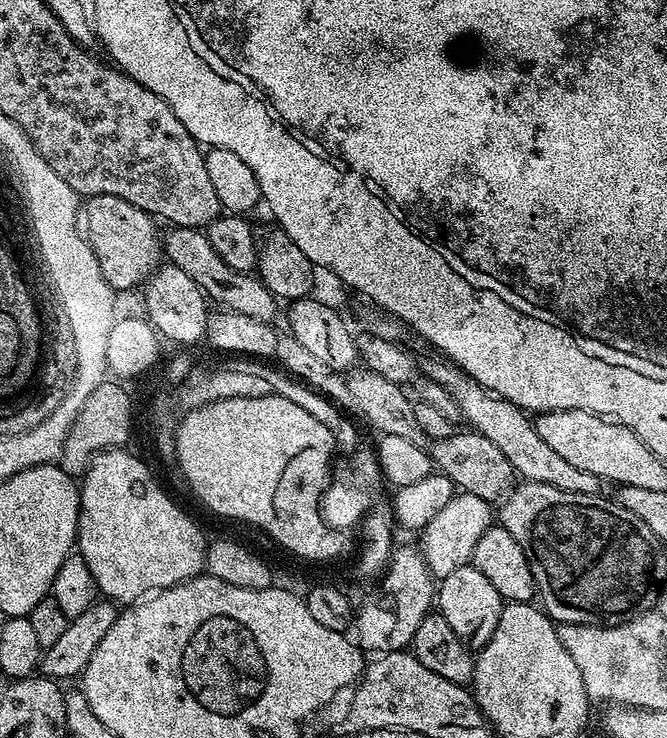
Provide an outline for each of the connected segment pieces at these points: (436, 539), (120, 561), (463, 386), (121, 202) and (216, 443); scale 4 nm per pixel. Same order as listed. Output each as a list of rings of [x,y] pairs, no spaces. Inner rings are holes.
[[[461,490],[453,494],[450,502],[446,502],[446,506],[442,506],[442,510],[438,510],[438,514],[434,514],[434,518],[430,518],[430,522],[419,533],[418,547],[433,577],[443,578],[465,567],[471,561],[474,546],[478,546],[478,538],[482,538],[484,531],[493,527],[493,524],[494,508],[491,503]]]
[[[108,448],[93,456],[79,481],[80,517],[76,531],[78,555],[90,566],[101,597],[120,606],[131,606],[157,590],[172,588],[183,580],[193,580],[205,571],[204,532],[160,489],[152,472],[124,448]]]
[[[435,358],[436,360],[423,361],[422,372],[429,380],[433,380],[442,386],[446,393],[450,394],[458,404],[461,410],[463,423],[467,425],[471,431],[484,435],[486,438],[494,442],[502,454],[506,456],[506,461],[510,462],[515,475],[524,480],[533,480],[534,482],[542,482],[546,486],[558,486],[558,490],[570,490],[574,494],[590,494],[597,495],[601,491],[602,481],[594,474],[586,474],[586,470],[578,470],[578,466],[570,466],[570,462],[565,462],[560,455],[550,447],[546,442],[542,442],[536,429],[533,417],[525,412],[523,408],[514,406],[509,400],[501,400],[499,396],[492,395],[487,392],[478,382],[474,382],[474,378],[470,378],[461,368],[449,362],[444,358]]]
[[[114,194],[90,196],[82,208],[82,224],[86,229],[86,239],[98,258],[106,282],[117,293],[128,292],[136,287],[139,289],[148,277],[157,271],[162,260],[162,232],[161,229],[156,229],[157,221],[149,212],[144,212],[138,206],[126,202],[126,198],[114,198]]]
[[[275,394],[264,397],[232,397],[210,401],[210,403],[202,405],[200,409],[194,409],[193,412],[186,414],[184,419],[175,426],[174,439],[175,463],[180,463],[180,472],[184,475],[185,482],[192,487],[193,494],[214,515],[225,516],[228,520],[241,520],[244,524],[253,524],[254,527],[261,528],[274,543],[281,544],[286,551],[293,552],[294,555],[301,556],[304,560],[332,560],[339,554],[340,540],[328,529],[329,521],[321,509],[321,500],[334,469],[332,451],[337,451],[338,445],[334,434],[330,434],[330,430],[326,430],[326,426],[322,426],[322,422],[318,422],[318,418],[314,418],[307,410],[302,410],[302,406],[290,402],[290,398],[282,398]]]

